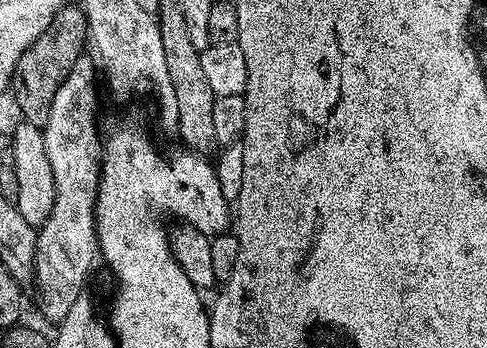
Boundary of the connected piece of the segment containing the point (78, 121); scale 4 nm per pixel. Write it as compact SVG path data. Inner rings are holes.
M82 54L77 59L67 78L63 78L63 86L55 90L55 102L51 102L51 114L47 114L47 122L41 129L43 146L47 146L47 162L51 162L51 178L55 178L55 194L49 217L37 228L37 245L31 280L32 283L37 283L37 304L41 307L42 314L53 322L60 322L67 314L67 310L71 310L71 306L82 295L81 286L93 268L93 259L96 261L99 256L95 209L103 140L100 135L97 137L96 71L98 72L98 69L95 67L92 55Z

